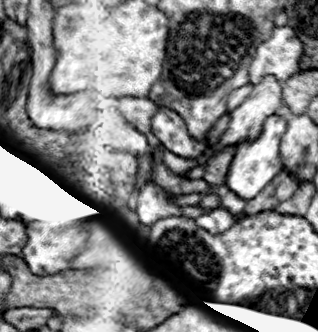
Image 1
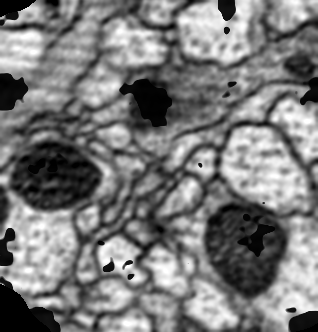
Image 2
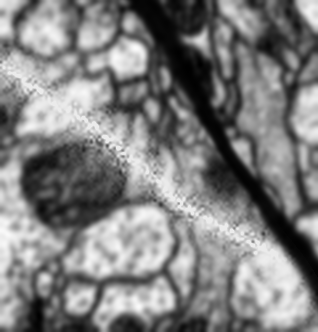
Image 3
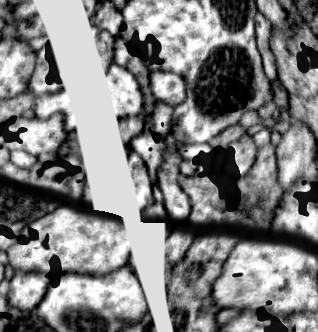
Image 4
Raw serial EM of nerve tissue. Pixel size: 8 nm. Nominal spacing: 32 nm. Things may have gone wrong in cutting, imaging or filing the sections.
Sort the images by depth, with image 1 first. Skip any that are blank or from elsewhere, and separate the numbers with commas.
1, 2, 3, 4

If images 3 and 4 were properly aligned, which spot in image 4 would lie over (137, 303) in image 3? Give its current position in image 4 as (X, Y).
(96, 299)

